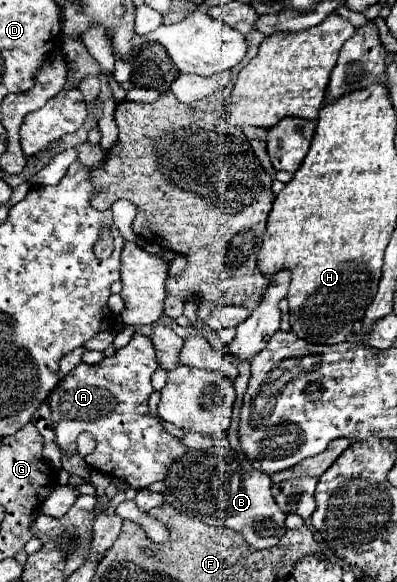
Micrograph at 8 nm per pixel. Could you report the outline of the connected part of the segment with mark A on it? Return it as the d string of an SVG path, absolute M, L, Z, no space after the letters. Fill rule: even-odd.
M136 332L124 348L116 350L100 364L86 366L80 362L70 370L48 398L52 412L50 420L60 452L74 456L78 452L78 434L90 432L96 440L96 448L86 456L86 464L94 470L112 478L122 478L134 490L162 480L168 472L168 464L188 452L188 448L168 434L148 410L148 398L154 392L150 378L156 368L152 342L148 336Z

